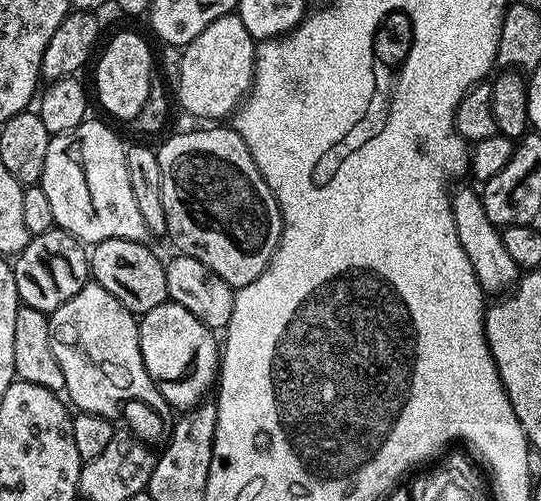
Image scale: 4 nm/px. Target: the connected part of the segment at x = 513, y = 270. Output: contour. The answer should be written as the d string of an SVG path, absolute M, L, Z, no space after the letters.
M472 184L469 185L461 185L457 190L454 188L449 198L455 219L455 235L459 235L459 247L463 247L482 293L501 295L516 286L519 270L515 259L511 259L507 252L507 247L503 247L501 229L493 225L491 219L487 219L487 211L483 211L480 192Z

